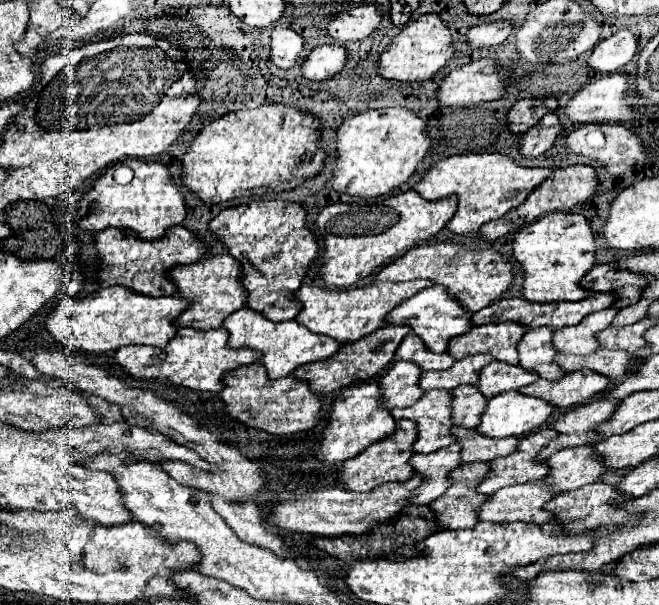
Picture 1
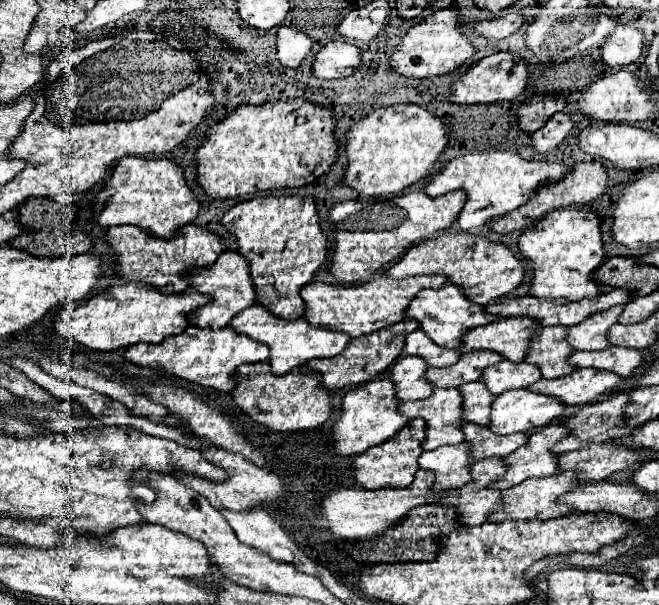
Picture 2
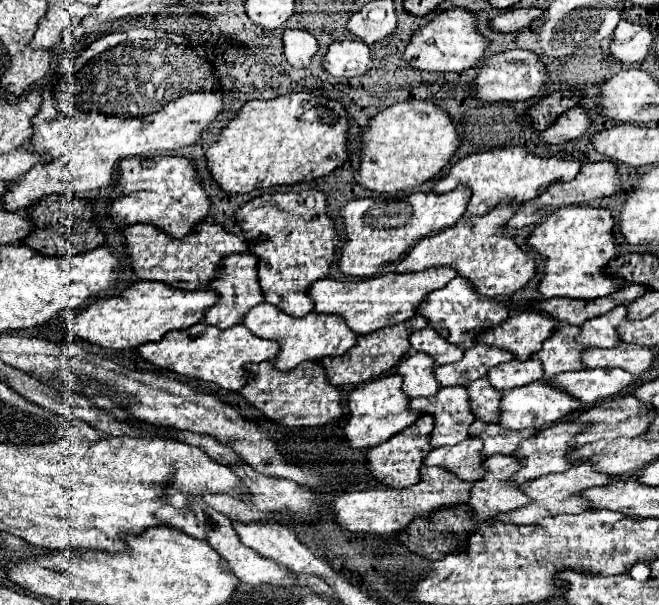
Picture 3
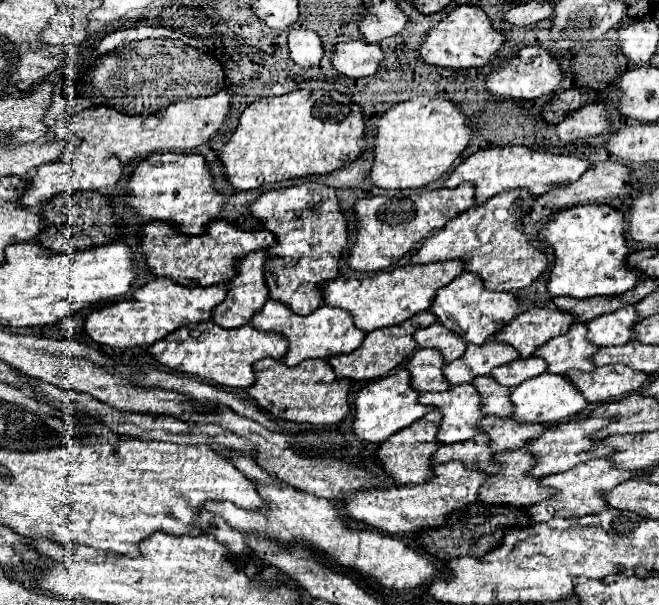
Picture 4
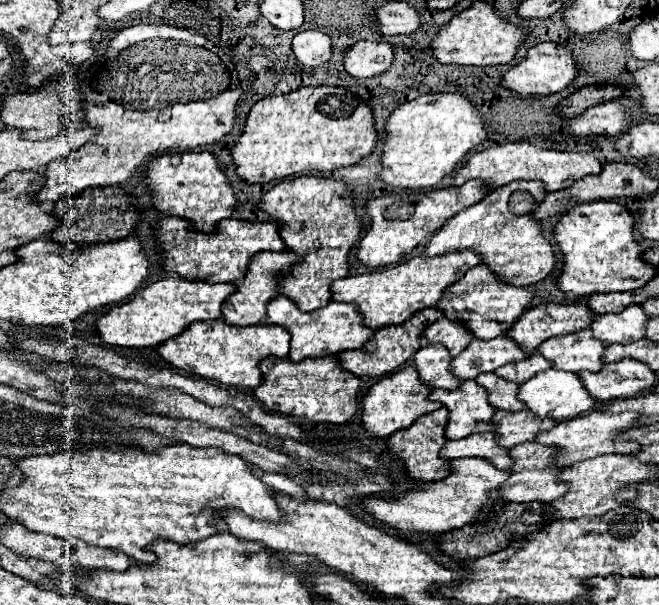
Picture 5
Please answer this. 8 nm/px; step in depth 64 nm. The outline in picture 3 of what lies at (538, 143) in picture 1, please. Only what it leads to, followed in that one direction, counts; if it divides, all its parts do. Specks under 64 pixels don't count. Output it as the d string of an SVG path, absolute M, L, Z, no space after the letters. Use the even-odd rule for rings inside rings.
M576 106L576 108L570 108L568 112L564 112L552 128L548 128L540 134L540 138L548 144L568 142L568 140L576 140L576 138L588 134L588 130L592 126L594 126L594 120L590 118L590 112L582 106Z

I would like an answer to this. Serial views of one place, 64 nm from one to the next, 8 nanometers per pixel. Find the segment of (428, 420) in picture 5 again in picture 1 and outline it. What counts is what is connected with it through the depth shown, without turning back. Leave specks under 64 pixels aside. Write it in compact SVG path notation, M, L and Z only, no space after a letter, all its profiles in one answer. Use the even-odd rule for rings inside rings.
M400 420L400 432L394 432L392 436L388 436L388 440L380 440L380 444L372 444L372 448L366 448L356 458L346 460L340 470L340 482L344 484L344 488L354 492L370 492L386 482L408 482L414 474L410 458L414 456L412 446L418 438L416 432L418 432L416 422Z

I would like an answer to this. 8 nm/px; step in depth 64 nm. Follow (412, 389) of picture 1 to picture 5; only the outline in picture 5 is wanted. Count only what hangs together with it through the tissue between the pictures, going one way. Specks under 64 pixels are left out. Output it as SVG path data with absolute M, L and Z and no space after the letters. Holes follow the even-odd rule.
M426 344L414 354L414 366L420 372L422 380L428 380L432 388L456 390L462 380L456 378L450 370L452 354L442 344Z

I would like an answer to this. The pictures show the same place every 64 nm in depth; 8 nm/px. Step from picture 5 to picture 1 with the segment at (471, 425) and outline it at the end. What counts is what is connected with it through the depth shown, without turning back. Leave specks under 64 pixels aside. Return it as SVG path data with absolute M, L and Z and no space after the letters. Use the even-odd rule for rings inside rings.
M444 390L426 392L414 406L394 408L392 416L408 418L418 424L416 452L428 454L450 444L458 438L452 434L452 394Z

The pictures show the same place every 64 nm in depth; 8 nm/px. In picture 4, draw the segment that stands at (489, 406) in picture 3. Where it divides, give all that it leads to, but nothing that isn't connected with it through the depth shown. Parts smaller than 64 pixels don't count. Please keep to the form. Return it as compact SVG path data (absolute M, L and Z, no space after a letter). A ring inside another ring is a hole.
M478 376L472 380L472 384L478 388L482 400L484 400L484 414L494 416L510 416L514 410L514 404L510 400L512 390L498 384L492 376Z

